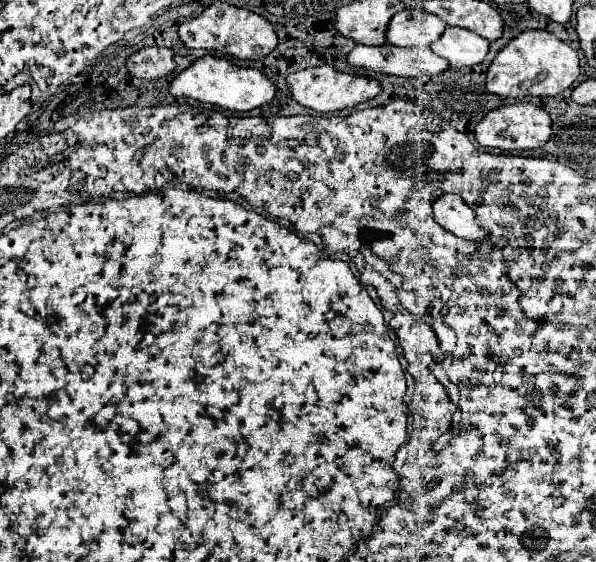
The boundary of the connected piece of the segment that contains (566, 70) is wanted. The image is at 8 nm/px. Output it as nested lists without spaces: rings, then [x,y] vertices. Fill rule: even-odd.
[[[524,31],[512,39],[492,61],[486,73],[486,89],[502,99],[554,97],[568,89],[580,73],[578,53],[548,31]]]

